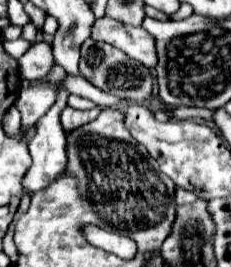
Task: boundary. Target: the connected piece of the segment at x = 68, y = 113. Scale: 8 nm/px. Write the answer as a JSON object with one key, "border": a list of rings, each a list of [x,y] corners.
{"border":[[[66,107],[60,115],[60,121],[62,121],[64,131],[72,131],[72,129],[82,127],[84,123],[90,123],[92,119],[96,119],[98,113],[100,113],[100,107],[94,107],[94,109],[88,109],[88,111],[78,111],[78,109]]]}

